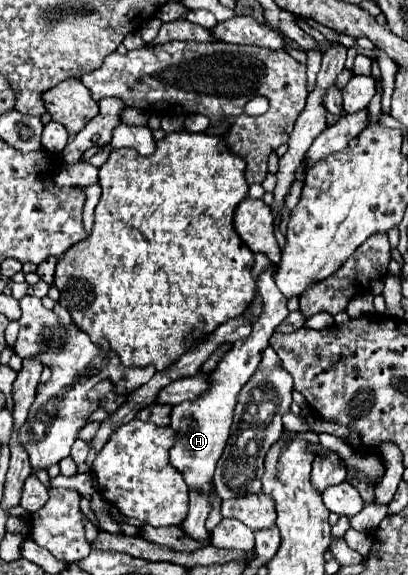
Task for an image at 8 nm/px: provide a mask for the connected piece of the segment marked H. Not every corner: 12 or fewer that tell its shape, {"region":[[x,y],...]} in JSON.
{"region":[[268,266],[258,276],[264,312],[250,336],[208,374],[210,390],[174,406],[170,464],[214,502],[213,475],[242,384],[288,316]]}

